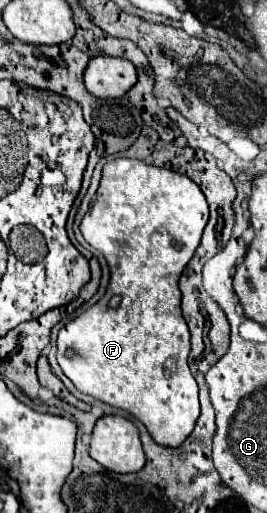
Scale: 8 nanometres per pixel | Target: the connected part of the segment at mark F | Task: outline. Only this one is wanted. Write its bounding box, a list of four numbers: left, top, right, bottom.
[58,157,208,447]

